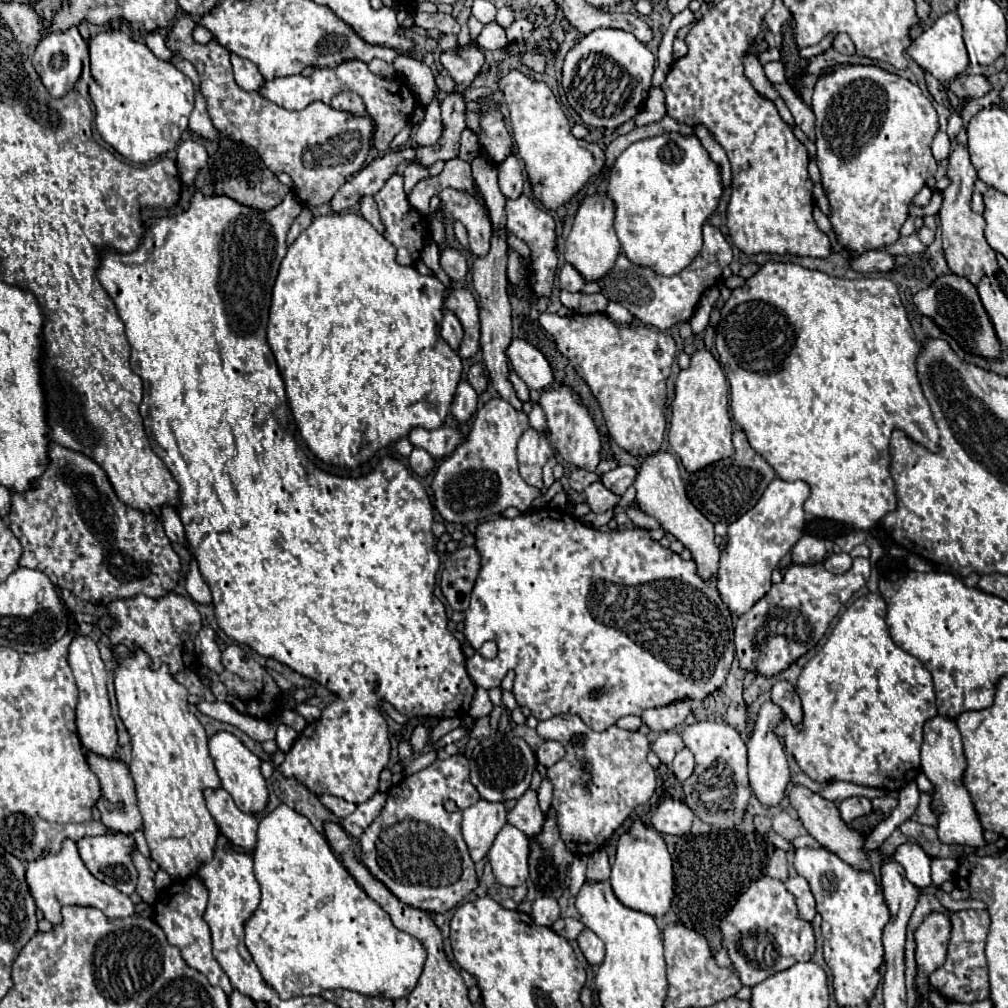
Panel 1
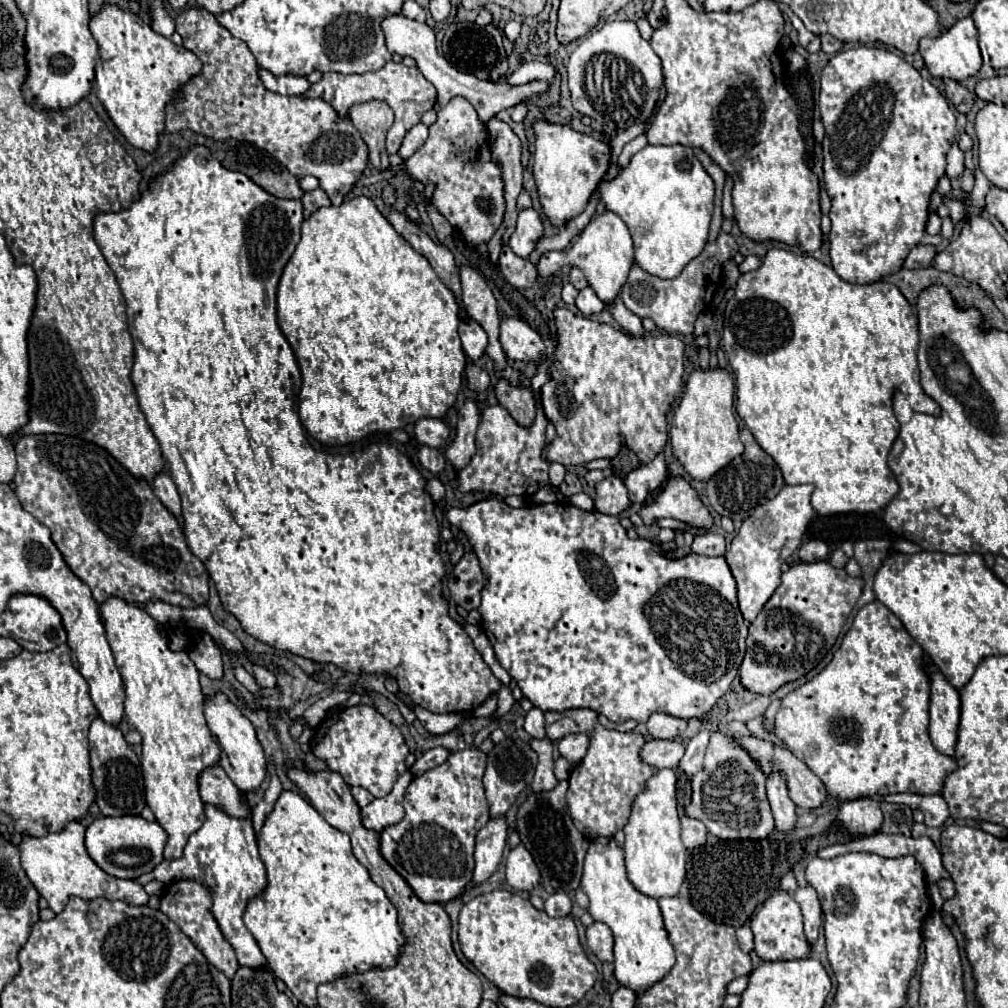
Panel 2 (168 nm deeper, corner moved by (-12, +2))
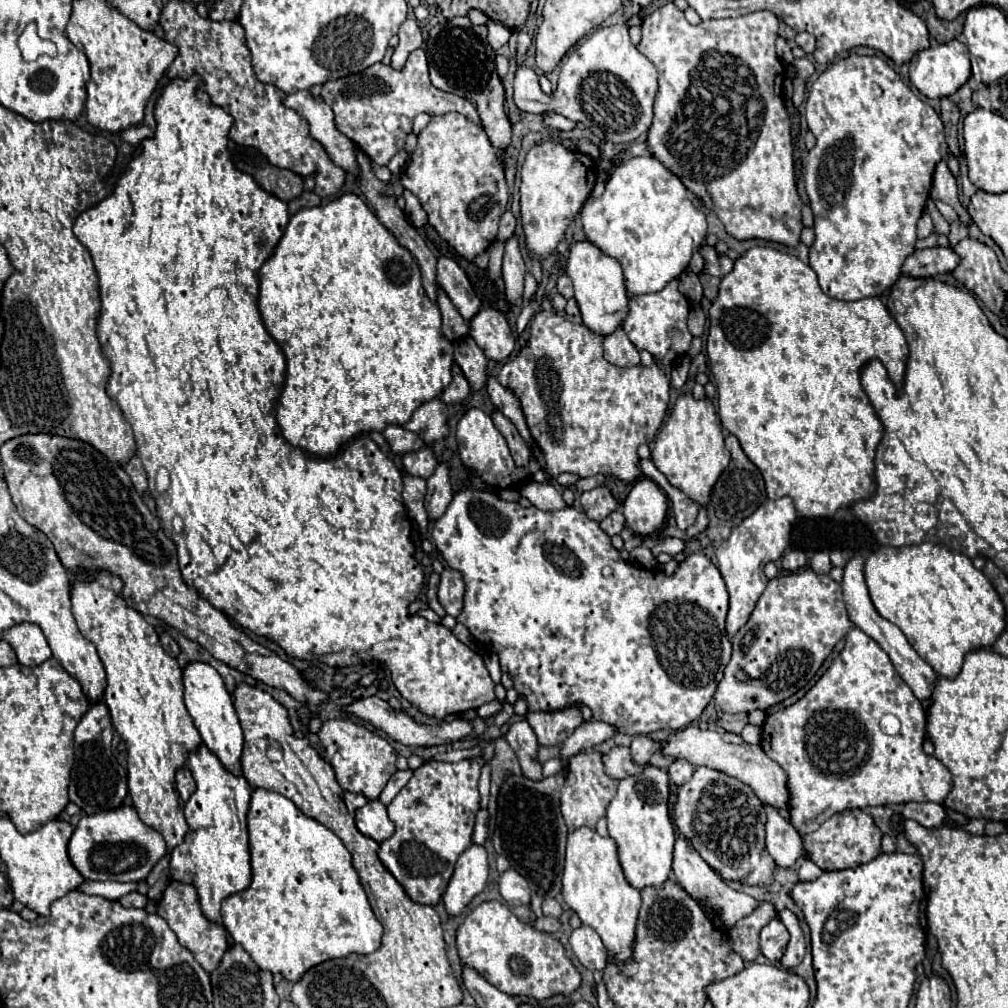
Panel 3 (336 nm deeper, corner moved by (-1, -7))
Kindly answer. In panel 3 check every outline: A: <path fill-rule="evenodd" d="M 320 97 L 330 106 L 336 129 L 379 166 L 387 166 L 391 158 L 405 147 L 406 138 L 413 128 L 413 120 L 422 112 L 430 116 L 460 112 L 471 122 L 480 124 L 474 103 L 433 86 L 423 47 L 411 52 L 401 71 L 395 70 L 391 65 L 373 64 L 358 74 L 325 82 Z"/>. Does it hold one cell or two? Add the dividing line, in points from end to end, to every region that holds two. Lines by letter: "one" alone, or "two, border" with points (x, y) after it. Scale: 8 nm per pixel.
A: one

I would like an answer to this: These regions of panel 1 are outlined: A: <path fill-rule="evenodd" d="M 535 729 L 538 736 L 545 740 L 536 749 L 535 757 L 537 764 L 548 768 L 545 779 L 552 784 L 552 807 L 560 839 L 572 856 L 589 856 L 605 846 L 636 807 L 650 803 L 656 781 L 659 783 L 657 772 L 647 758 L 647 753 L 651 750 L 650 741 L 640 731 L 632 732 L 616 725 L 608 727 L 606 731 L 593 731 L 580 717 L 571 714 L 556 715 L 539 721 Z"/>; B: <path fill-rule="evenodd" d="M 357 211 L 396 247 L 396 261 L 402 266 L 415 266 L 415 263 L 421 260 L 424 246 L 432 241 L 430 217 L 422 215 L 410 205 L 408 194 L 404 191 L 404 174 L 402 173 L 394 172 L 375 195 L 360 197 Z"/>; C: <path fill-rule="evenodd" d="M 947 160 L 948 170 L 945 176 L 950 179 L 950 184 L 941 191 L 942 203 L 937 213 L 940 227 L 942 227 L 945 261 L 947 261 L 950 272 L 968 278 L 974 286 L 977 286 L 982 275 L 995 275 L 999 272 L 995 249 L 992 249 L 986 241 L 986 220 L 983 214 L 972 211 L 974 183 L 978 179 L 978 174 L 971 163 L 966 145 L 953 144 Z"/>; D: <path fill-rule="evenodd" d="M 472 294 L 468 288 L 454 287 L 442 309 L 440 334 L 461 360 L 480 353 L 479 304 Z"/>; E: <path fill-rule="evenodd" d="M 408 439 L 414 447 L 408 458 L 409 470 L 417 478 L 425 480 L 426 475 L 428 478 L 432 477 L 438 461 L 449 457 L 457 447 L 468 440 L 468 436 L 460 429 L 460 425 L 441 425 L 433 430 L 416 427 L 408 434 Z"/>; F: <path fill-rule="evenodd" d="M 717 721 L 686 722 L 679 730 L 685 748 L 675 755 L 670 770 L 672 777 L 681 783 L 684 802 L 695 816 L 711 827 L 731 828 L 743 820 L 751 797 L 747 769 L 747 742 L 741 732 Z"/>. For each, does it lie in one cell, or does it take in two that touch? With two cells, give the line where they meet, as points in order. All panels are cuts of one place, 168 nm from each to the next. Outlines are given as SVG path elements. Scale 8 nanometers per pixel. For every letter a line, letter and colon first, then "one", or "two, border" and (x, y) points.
A: two, border (545, 740), (557, 740), (564, 750), (564, 754), (548, 768)
B: two, border (373, 196), (379, 219), (383, 224), (383, 232)
C: one
D: two, border (443, 307), (448, 309), (458, 319), (462, 327), (462, 337), (457, 350)
E: two, border (414, 448), (423, 448), (437, 461)
F: two, border (685, 748), (693, 754), (694, 765), (692, 772), (681, 783)

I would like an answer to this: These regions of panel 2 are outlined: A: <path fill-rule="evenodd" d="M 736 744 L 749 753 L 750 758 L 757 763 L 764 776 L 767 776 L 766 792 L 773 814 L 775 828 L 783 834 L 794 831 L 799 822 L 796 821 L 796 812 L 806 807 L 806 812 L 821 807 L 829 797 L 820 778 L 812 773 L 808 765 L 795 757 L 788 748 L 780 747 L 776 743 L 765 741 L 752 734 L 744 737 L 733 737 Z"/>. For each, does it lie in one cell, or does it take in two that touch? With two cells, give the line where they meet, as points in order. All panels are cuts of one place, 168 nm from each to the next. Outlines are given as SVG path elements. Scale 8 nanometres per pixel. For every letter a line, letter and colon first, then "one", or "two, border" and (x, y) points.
A: two, border (767, 776), (774, 772), (784, 775), (787, 793), (798, 810)

